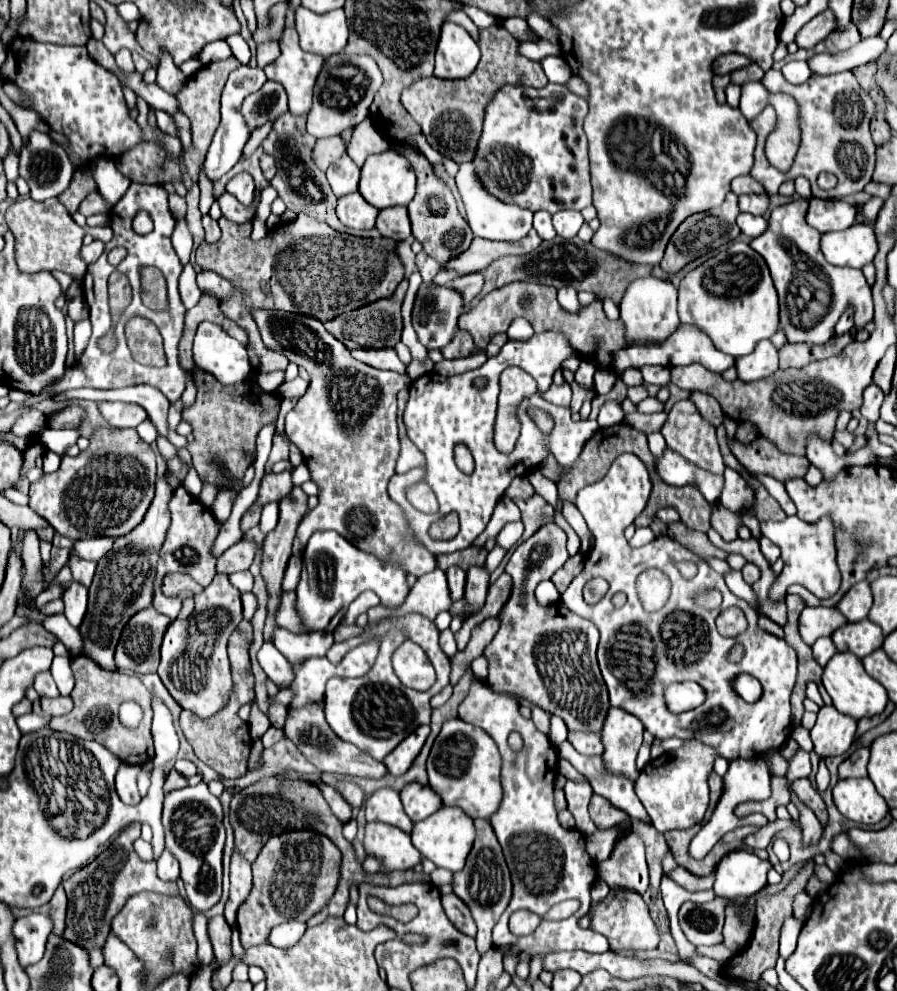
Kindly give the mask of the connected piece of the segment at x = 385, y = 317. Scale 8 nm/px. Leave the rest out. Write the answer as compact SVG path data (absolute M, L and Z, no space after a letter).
M407 278L397 286L393 296L371 302L355 312L347 312L337 316L331 322L325 322L325 330L335 336L339 342L343 342L349 350L355 348L395 348L395 344L401 340L401 330L403 330L403 318L401 318L401 304L407 292Z

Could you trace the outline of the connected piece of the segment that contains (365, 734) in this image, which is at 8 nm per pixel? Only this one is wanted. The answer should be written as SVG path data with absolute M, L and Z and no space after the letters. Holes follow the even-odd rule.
M409 614L403 624L383 622L381 626L371 628L369 634L373 634L373 638L379 638L379 654L373 668L363 678L331 678L327 682L325 692L325 716L337 736L341 736L347 742L353 742L355 746L359 746L359 750L367 752L371 758L383 760L403 738L415 732L417 726L429 724L431 718L429 700L443 686L449 684L449 658L439 648L437 626L431 620L423 618L421 614ZM405 638L411 638L425 650L437 672L435 684L425 692L417 692L413 688L403 686L393 670L391 656Z

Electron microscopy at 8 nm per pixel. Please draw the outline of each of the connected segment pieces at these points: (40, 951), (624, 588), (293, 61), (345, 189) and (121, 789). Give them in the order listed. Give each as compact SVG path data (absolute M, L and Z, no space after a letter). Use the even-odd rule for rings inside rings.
M27 914L15 921L12 934L17 939L17 955L21 966L35 964L43 958L51 932L53 920L45 914Z
M621 454L613 460L603 480L583 488L577 494L577 508L595 536L595 546L589 552L583 572L575 576L569 588L561 594L561 604L565 604L577 616L591 620L601 634L597 660L609 690L611 706L635 714L643 722L645 730L649 730L657 740L671 736L685 740L695 736L701 742L717 748L717 752L729 762L735 758L757 758L769 750L781 748L793 730L789 696L797 676L797 654L787 646L785 640L761 630L757 626L755 608L749 608L745 600L737 598L727 588L723 576L719 576L703 558L689 552L677 540L659 536L647 546L629 546L623 530L644 510L649 492L651 480L645 464L635 454ZM645 568L663 570L673 584L671 598L659 612L631 610L631 594L637 592L635 580ZM597 576L605 578L611 588L597 606L587 606L581 598L581 590L585 580ZM711 588L723 594L723 604L715 610L701 608L695 602L697 594L703 594ZM617 592L625 592L629 598L623 608L615 608L611 602ZM729 606L741 608L749 622L749 628L735 638L723 638L715 628L717 614ZM737 642L745 646L745 656L739 664L731 664L725 656ZM739 674L751 674L761 682L763 696L757 702L747 704L733 690L733 680ZM685 680L693 680L705 690L705 702L689 712L671 714L665 706L663 690L671 682Z
M287 28L283 34L281 34L281 40L279 40L279 46L281 46L281 56L267 64L265 66L265 74L269 80L275 80L279 84L283 84L283 88L287 90L287 96L289 96L289 110L299 116L299 114L305 114L311 110L311 94L313 94L313 86L315 86L315 80L321 72L321 66L325 62L323 56L317 56L317 54L307 54L301 50L299 42L297 42L297 32L295 28Z
M343 154L327 170L327 180L329 180L335 196L351 194L357 190L357 184L359 184L359 166L347 154Z
M121 764L117 776L115 776L115 788L117 794L121 798L123 804L139 804L141 794L137 790L137 774L139 774L139 766L131 766L131 764Z

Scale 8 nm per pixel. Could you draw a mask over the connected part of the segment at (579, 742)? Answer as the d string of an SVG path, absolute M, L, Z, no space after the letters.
M568 731L568 741L570 741L569 737L574 737L574 748L581 754L591 756L601 755L604 752L601 734Z

